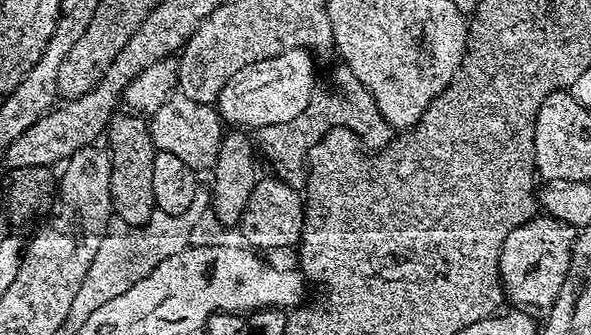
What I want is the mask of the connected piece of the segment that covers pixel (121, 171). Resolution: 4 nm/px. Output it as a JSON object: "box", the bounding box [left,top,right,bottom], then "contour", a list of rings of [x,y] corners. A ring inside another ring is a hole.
{"box":[107,111,155,221],"contour":[[[136,111],[114,112],[107,122],[107,137],[109,133],[109,162],[111,163],[111,199],[113,200],[113,212],[125,221],[141,221],[155,213],[153,204],[153,192],[151,191],[152,170],[155,168],[155,138],[149,130],[149,121]]]}

